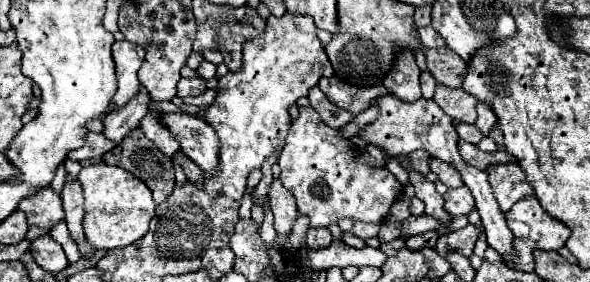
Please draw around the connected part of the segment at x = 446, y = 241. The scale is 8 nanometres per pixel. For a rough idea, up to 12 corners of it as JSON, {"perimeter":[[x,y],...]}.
{"perimeter":[[468,224],[440,236],[436,252],[470,256],[482,228]]}

